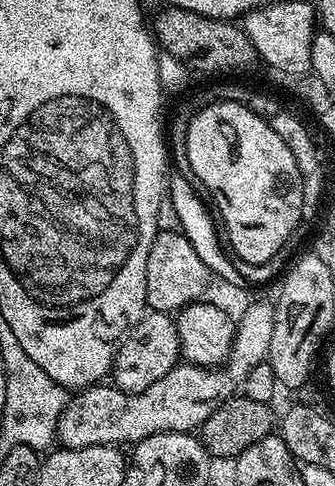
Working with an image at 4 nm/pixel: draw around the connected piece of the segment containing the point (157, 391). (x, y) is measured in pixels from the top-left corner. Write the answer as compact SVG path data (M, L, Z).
M271 303L252 304L244 312L244 317L239 317L236 326L236 337L232 349L223 366L214 368L199 368L197 364L181 362L170 370L154 386L146 386L141 392L124 392L108 382L93 384L91 388L77 391L64 407L64 413L56 427L56 440L66 448L85 448L86 446L102 446L114 444L117 446L135 446L138 441L150 438L159 432L192 432L199 429L200 425L218 410L227 400L237 395L238 389L243 385L246 374L254 370L254 366L265 363L270 350L270 334L274 334L276 310Z

